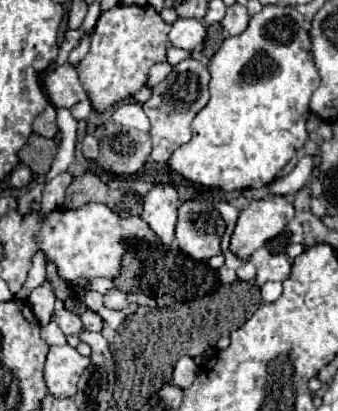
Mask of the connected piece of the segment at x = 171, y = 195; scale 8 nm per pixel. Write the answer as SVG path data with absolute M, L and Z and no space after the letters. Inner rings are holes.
M156 185L144 197L144 211L140 217L154 231L158 241L162 241L162 245L166 247L174 241L178 205L180 205L180 199L174 185L164 185L164 187Z

